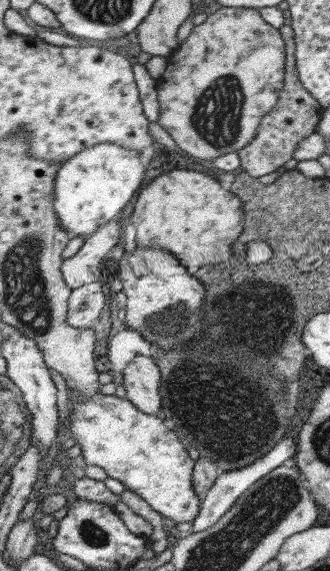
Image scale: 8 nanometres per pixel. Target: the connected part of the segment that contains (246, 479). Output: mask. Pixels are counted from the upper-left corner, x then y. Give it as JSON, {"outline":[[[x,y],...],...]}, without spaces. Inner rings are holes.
{"outline":[[[286,438],[286,440],[282,440],[280,446],[274,448],[274,452],[270,451],[268,455],[256,460],[256,462],[238,470],[221,473],[215,485],[212,486],[207,497],[203,500],[201,514],[198,514],[197,518],[191,522],[193,533],[199,533],[203,530],[208,530],[208,528],[212,528],[212,525],[215,525],[255,482],[270,474],[276,467],[280,468],[280,465],[293,463],[294,456],[297,454],[296,450],[298,450],[296,442],[292,438]]]}

